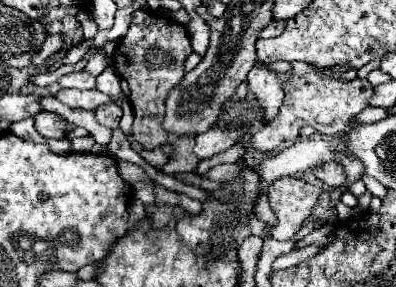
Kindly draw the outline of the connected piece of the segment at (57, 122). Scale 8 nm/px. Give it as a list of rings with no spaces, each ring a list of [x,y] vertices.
[[[42,111],[34,117],[34,129],[46,139],[64,139],[66,137],[66,121],[62,117],[52,117],[50,111]]]

